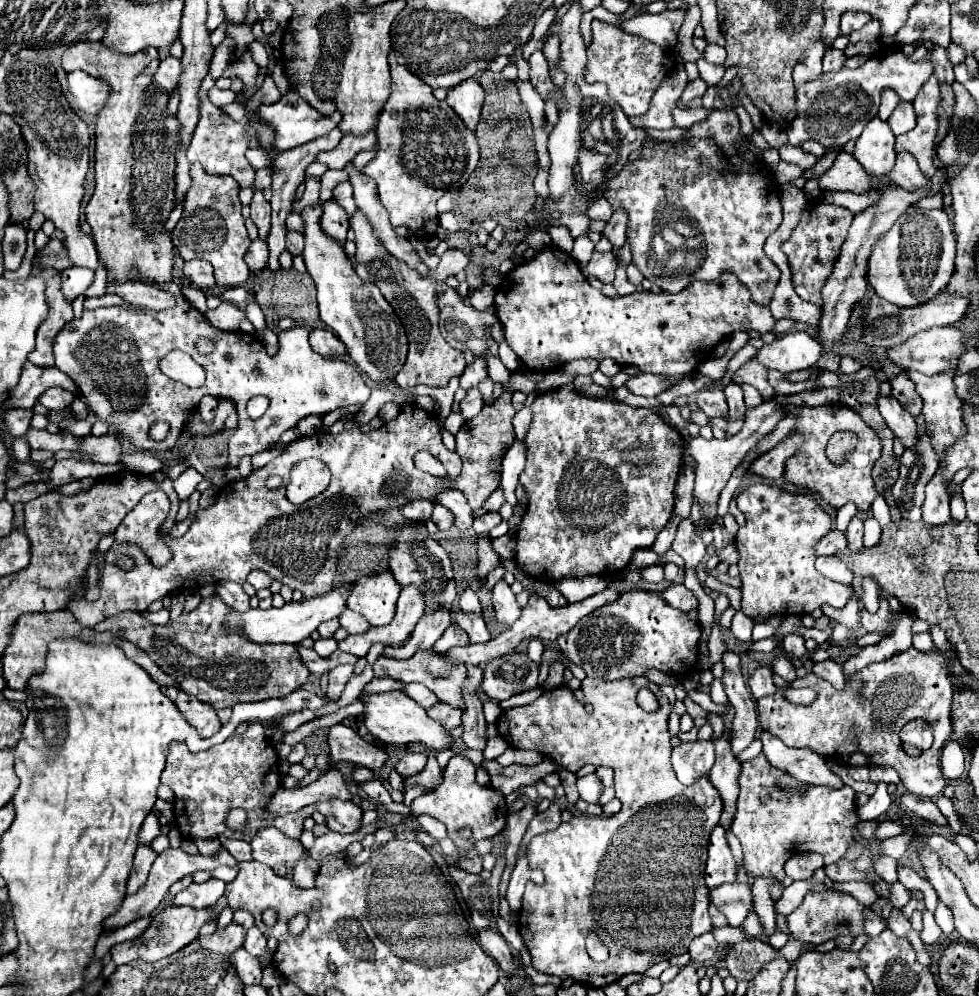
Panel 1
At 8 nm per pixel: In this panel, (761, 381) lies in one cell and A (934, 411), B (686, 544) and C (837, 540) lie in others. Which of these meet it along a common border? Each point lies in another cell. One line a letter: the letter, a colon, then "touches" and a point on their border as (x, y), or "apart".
A: apart
B: apart
C: apart

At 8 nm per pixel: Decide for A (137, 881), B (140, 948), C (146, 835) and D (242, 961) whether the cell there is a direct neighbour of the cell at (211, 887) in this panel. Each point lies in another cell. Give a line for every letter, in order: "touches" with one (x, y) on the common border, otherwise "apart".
A: apart
B: touches (195, 907)
C: apart
D: apart

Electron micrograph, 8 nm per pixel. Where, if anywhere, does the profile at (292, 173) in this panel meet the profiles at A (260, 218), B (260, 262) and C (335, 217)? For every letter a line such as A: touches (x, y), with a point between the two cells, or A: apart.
A: touches (269, 220)
B: touches (268, 253)
C: apart

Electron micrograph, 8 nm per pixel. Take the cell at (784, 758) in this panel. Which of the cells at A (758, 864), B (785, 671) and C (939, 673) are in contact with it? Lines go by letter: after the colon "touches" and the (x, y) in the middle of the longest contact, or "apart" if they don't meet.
A: touches (795, 777)
B: apart
C: touches (792, 746)

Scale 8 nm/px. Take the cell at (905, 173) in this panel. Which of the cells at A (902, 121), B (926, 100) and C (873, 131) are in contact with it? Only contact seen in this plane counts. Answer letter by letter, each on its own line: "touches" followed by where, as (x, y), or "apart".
A: apart
B: touches (916, 162)
C: touches (893, 165)

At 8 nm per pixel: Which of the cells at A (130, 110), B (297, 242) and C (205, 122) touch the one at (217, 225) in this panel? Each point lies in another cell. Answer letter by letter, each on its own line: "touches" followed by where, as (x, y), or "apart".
A: touches (173, 243)
B: apart
C: touches (216, 174)

